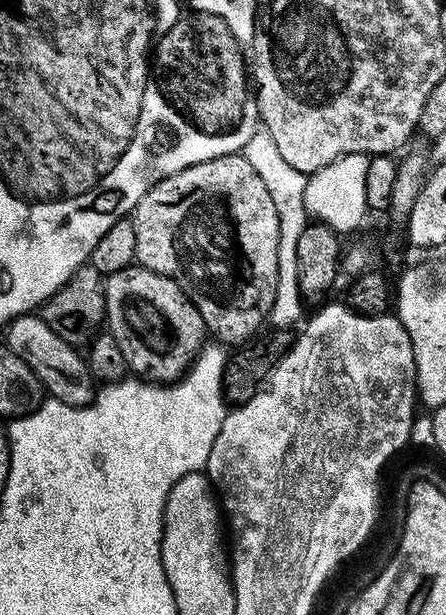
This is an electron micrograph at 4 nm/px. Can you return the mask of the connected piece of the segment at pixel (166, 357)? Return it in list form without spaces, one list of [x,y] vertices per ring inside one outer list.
[[[135,263],[105,278],[104,299],[105,328],[116,339],[126,368],[135,378],[169,383],[194,364],[208,337],[206,324],[175,281]]]

